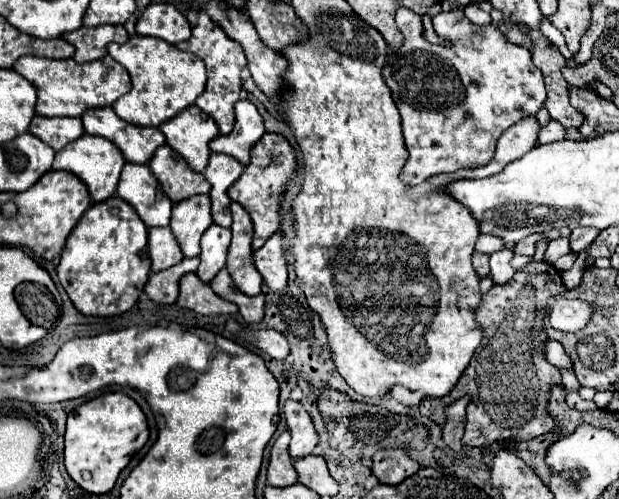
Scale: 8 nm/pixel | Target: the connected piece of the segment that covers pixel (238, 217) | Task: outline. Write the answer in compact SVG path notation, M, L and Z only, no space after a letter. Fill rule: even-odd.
M240 203L230 205L232 211L232 243L228 249L226 269L230 271L236 287L244 295L258 295L262 277L252 263L252 221Z

